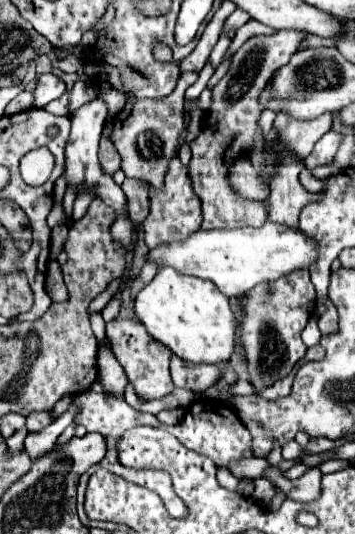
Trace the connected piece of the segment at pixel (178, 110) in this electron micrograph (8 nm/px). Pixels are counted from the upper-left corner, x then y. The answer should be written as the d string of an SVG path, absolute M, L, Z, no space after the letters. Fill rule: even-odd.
M182 73L176 89L162 99L128 99L124 109L114 117L112 143L122 157L122 171L128 177L146 179L154 189L162 189L168 165L178 151L184 133L184 91L196 83L200 73Z

